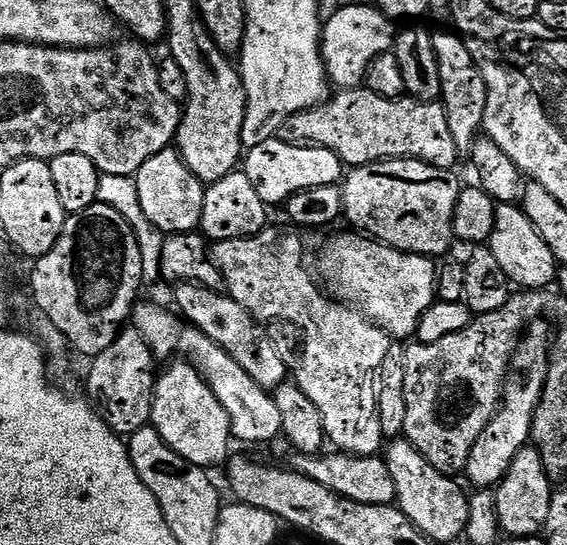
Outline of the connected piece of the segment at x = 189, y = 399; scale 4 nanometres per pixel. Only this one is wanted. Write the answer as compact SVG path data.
M179 359L167 370L158 374L155 398L151 401L151 425L159 439L172 449L176 457L183 457L200 470L210 470L210 465L222 466L228 460L227 448L233 445L229 415L217 403L217 395L207 386L198 369L186 360Z

